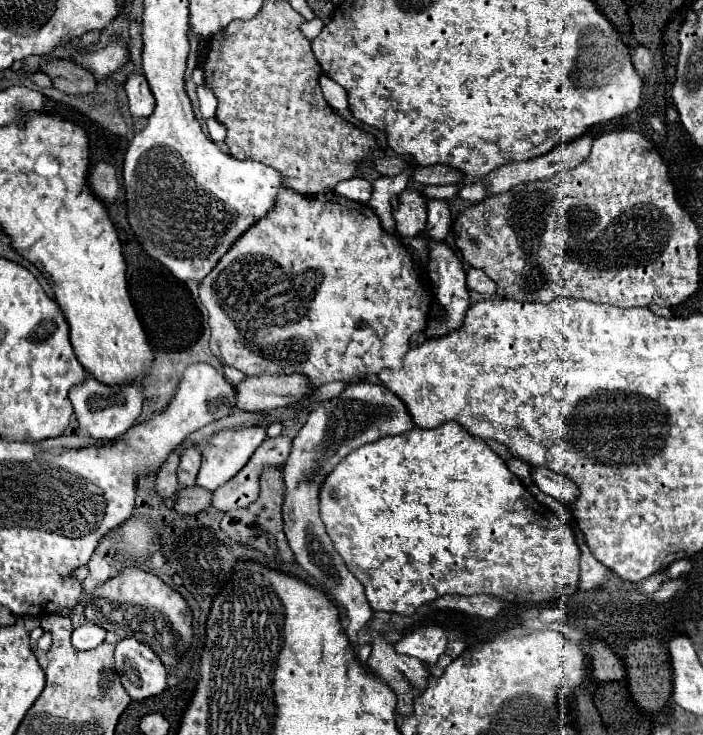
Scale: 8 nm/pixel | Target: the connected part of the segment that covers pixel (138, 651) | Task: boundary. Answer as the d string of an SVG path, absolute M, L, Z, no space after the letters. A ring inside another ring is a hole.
M126 638L116 644L116 672L132 700L144 700L160 694L166 688L166 668L160 658L136 638Z

